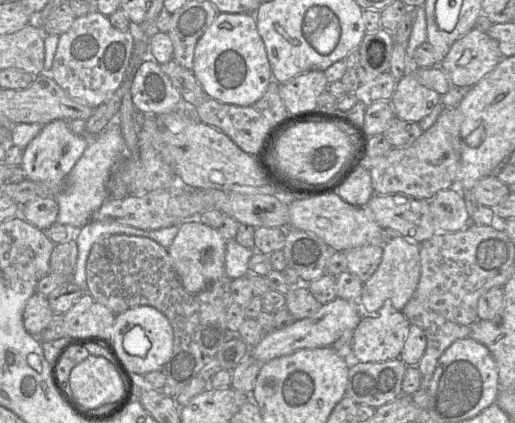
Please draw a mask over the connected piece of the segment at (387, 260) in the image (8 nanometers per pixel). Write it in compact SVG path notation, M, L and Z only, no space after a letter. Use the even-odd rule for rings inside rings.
M401 235L389 236L386 243L383 245L383 255L379 266L372 276L363 283L362 292L359 298L359 304L362 307L362 310L366 312L376 312L384 305L385 301L390 301L389 304L394 309L402 311L407 302L415 296L420 273L421 264L419 244L409 237Z

